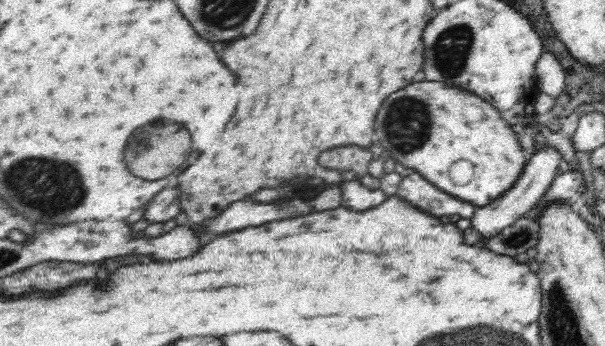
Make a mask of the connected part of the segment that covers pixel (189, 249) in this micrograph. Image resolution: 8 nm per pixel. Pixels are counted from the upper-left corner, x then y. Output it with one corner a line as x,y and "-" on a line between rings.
189,224
176,226
171,231
160,234
153,238
153,242
163,242
163,250
149,252
157,260
179,260
195,254
201,246
199,236
195,234
195,227

